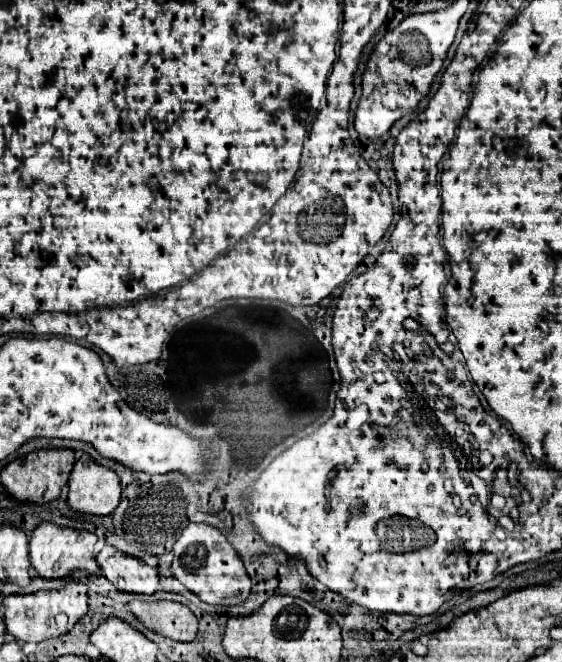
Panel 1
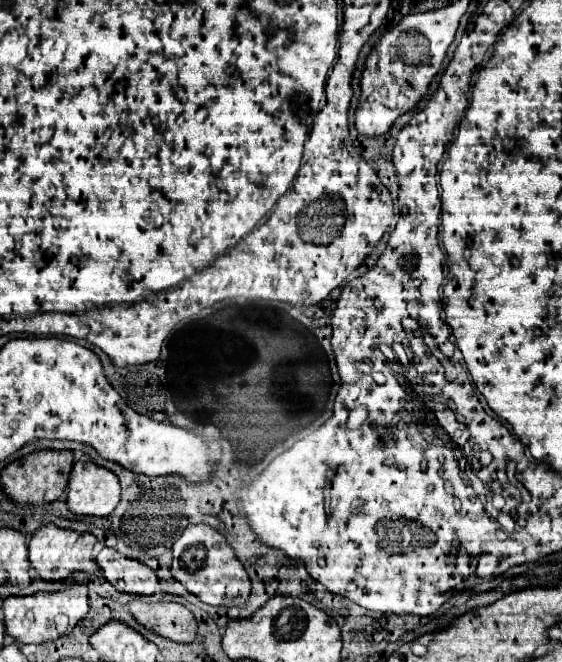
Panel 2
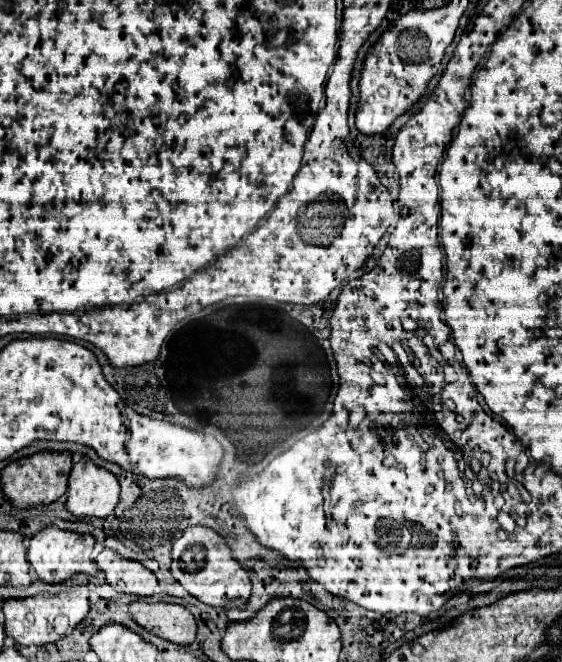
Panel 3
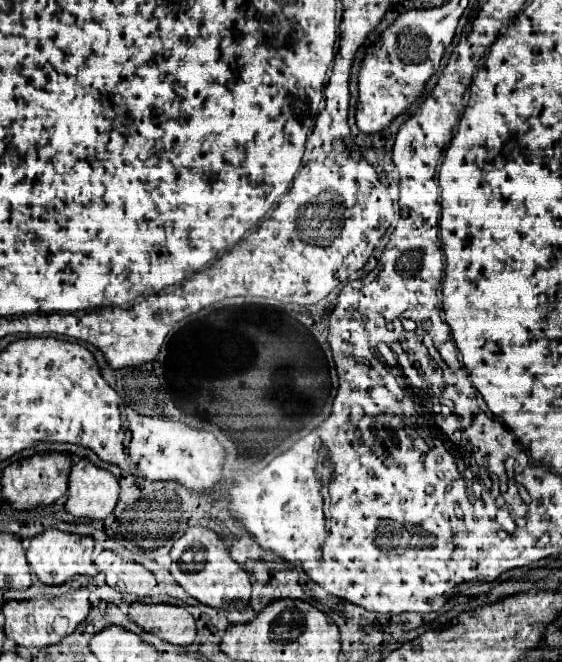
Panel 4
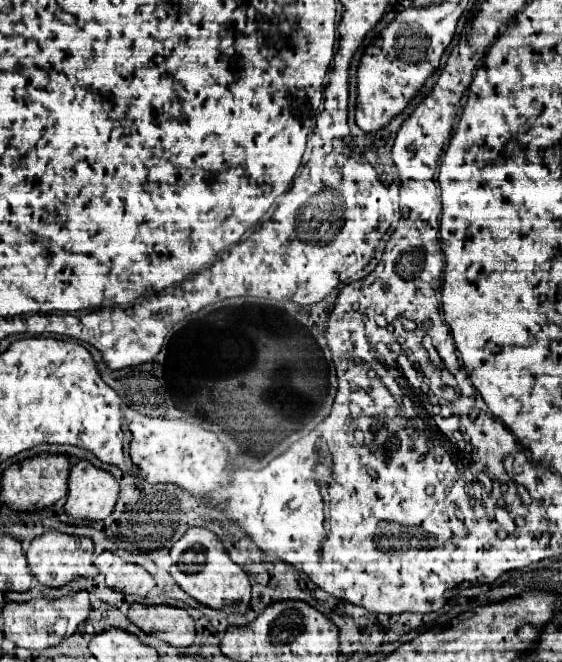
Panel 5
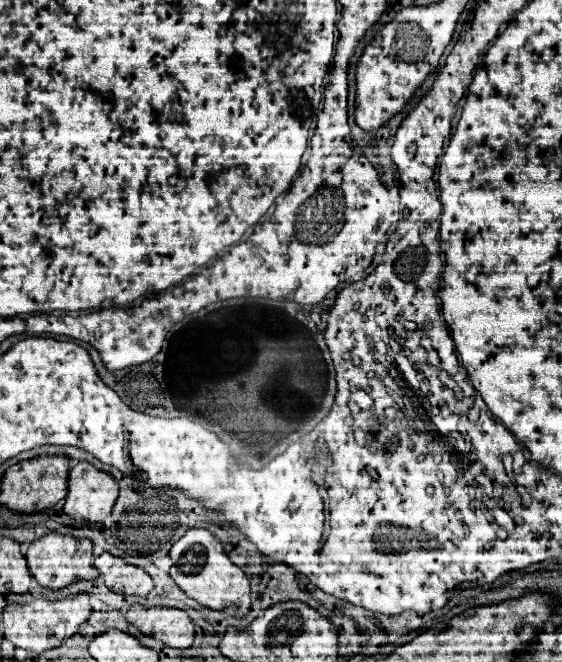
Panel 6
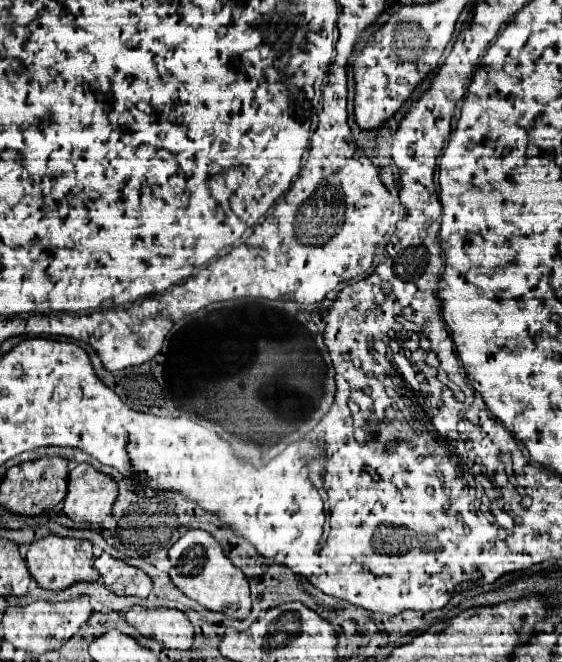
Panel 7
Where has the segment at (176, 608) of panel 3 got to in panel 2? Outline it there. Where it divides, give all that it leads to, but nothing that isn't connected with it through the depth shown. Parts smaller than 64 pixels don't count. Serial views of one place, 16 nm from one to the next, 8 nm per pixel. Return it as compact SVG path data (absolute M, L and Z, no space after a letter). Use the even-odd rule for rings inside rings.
M132 600L128 604L128 610L146 630L162 638L178 644L190 644L196 638L198 622L192 612L182 604Z

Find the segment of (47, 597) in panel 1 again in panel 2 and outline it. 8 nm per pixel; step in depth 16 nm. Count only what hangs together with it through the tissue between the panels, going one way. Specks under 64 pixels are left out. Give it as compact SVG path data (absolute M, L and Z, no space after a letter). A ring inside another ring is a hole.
M72 584L58 594L36 594L26 598L4 600L4 626L6 634L20 644L42 644L58 640L74 630L74 626L88 614L88 588L86 584Z

